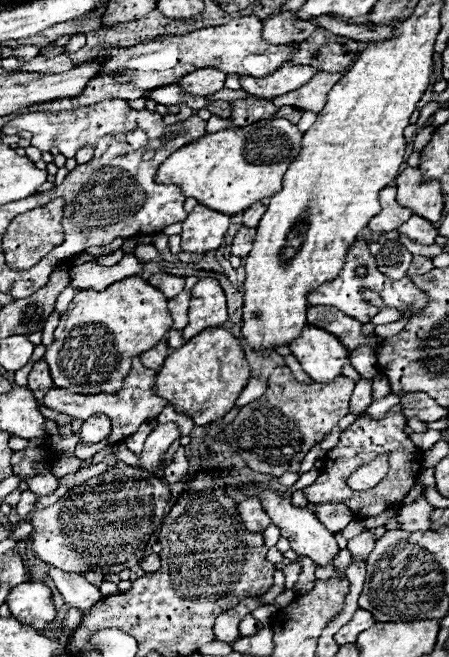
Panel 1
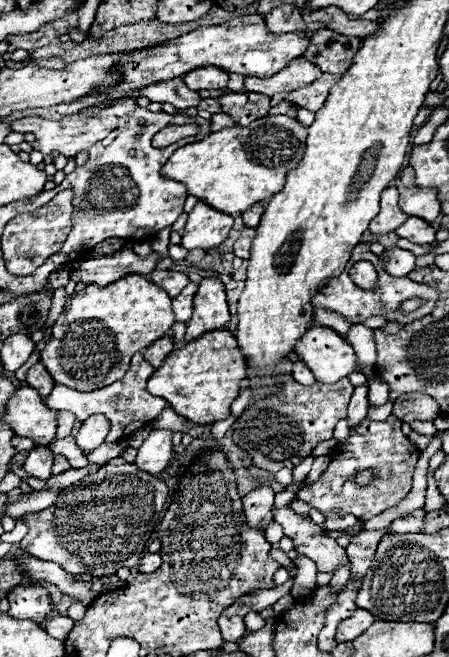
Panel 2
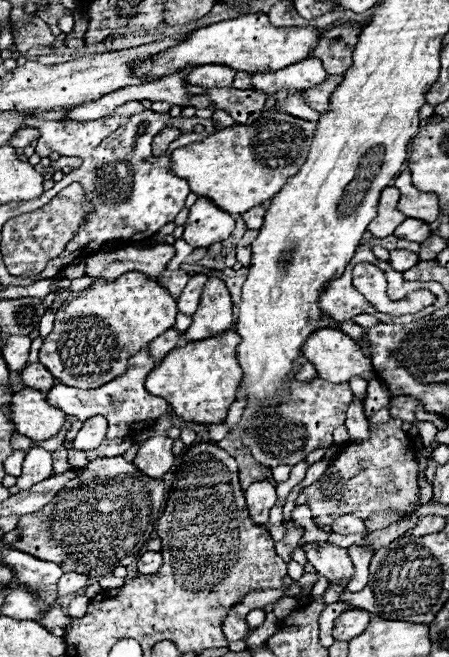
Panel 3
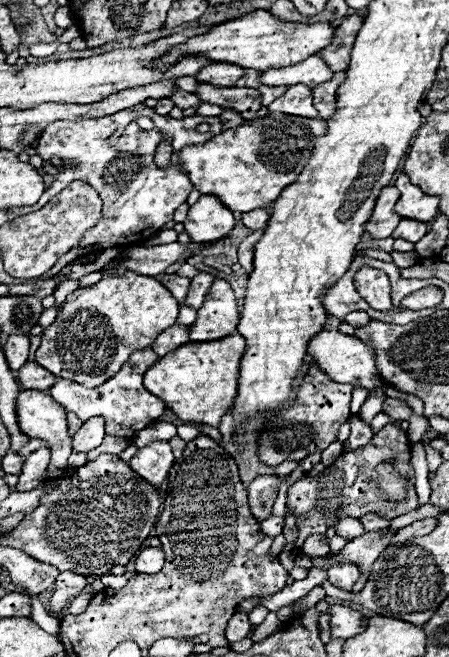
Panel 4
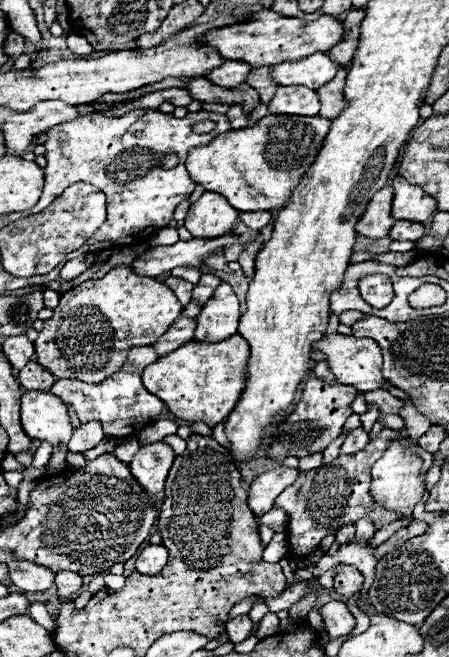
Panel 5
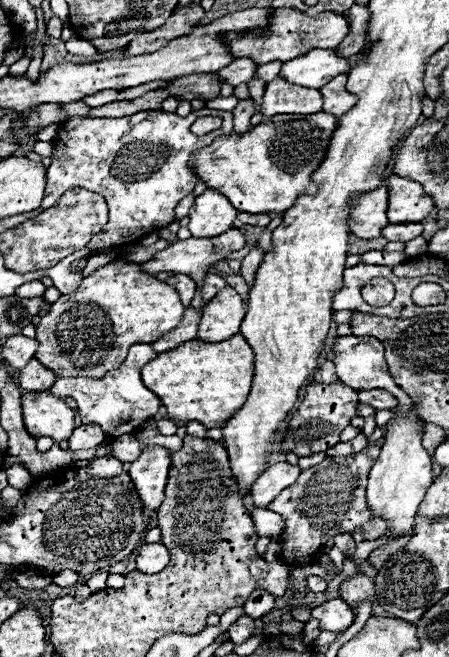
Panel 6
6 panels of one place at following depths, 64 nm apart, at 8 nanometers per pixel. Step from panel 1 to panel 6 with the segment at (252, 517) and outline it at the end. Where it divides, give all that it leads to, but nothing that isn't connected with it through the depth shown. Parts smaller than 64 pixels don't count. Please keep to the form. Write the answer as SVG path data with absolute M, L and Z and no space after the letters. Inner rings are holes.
M278 462L278 464L272 464L258 480L256 480L256 486L252 488L252 500L254 500L254 506L260 506L260 508L266 508L278 494L280 490L288 488L290 484L296 482L296 478L300 476L300 468L298 466L292 466L288 462Z

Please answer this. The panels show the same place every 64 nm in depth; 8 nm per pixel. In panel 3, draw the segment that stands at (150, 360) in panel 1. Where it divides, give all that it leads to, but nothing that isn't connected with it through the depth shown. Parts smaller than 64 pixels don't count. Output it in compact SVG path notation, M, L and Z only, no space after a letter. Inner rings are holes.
M170 328L168 332L164 332L164 336L158 336L156 340L152 340L152 344L148 346L148 352L154 356L156 364L160 364L162 358L164 358L170 350L174 350L174 348L178 346L178 342L182 342L182 340L184 340L184 334L180 334L178 330Z

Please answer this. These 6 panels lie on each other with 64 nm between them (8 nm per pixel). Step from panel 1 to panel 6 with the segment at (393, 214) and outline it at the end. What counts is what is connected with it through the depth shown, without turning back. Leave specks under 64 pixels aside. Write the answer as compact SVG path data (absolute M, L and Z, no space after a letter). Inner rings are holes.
M380 186L372 192L354 194L348 202L350 216L346 220L352 234L360 238L378 238L382 228L388 226L386 208L388 208L388 188Z

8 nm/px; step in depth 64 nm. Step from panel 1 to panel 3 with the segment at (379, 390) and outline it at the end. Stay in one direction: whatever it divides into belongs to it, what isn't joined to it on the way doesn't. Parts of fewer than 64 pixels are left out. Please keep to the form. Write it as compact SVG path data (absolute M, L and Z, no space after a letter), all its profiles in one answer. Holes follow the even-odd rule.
M372 380L372 384L368 384L368 394L364 398L364 414L366 418L370 418L374 412L378 412L380 408L384 408L390 400L388 388L382 380Z

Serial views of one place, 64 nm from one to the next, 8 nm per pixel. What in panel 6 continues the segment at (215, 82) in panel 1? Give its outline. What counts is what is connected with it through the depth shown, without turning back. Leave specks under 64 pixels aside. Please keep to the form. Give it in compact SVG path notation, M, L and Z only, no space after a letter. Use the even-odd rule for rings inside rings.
M236 58L232 64L222 68L218 72L218 76L220 76L220 80L224 84L238 86L242 82L250 82L254 78L254 74L256 74L256 68L258 68L258 64L252 62L252 58Z

